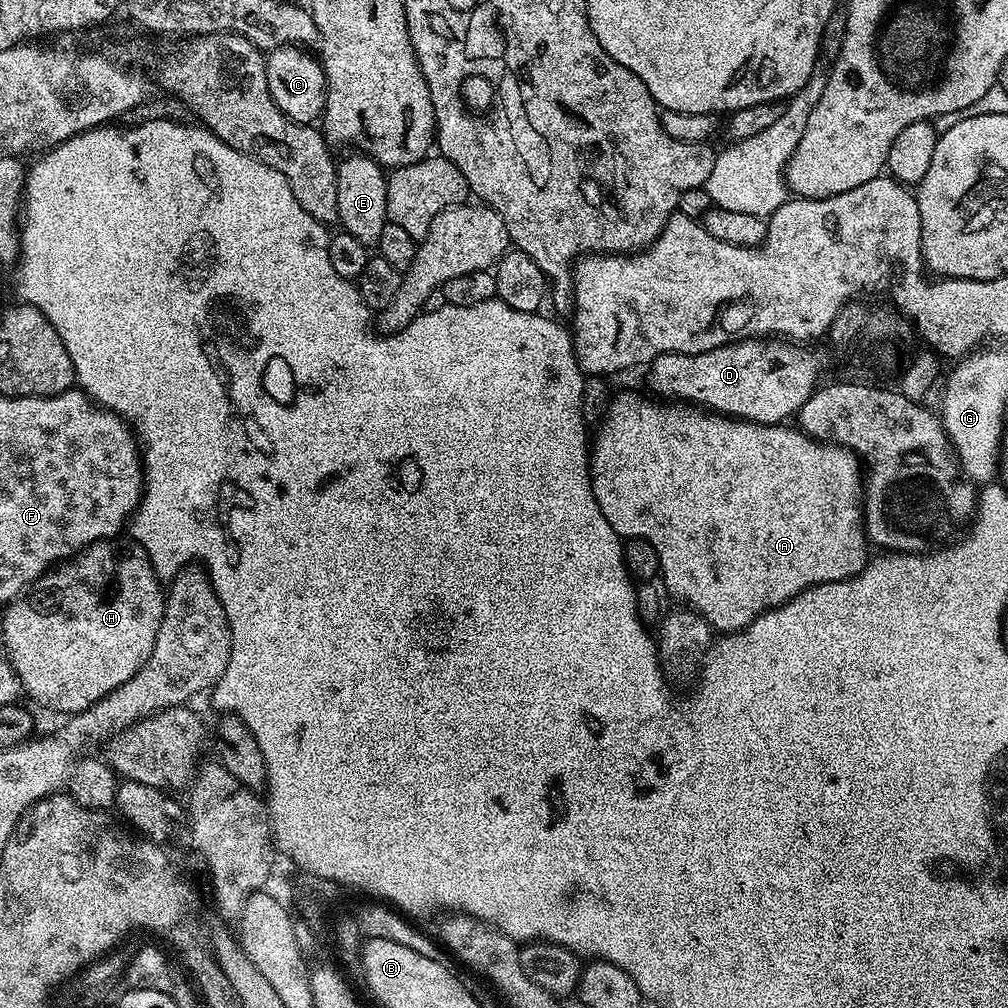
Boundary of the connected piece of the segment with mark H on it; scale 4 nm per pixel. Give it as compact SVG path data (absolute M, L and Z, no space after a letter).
M120 538L115 543L100 540L91 544L74 558L41 576L39 588L40 612L28 604L20 604L24 602L12 602L5 607L8 609L4 612L2 646L8 652L8 661L26 696L56 712L82 714L106 698L106 694L130 682L130 678L142 670L146 658L150 658L154 638L158 638L158 626L162 626L164 617L165 589L144 547L131 538Z

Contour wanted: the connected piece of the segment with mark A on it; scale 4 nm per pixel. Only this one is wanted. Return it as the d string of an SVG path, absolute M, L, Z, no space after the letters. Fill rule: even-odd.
M617 391L612 397L612 405L604 419L600 421L590 444L590 467L592 469L592 489L594 498L606 514L606 522L622 538L645 540L654 546L660 563L659 579L662 588L676 602L683 602L692 611L702 616L707 624L720 634L740 631L754 618L771 608L782 606L794 599L805 588L815 584L829 584L839 580L849 580L867 566L870 541L864 534L864 485L862 461L855 452L840 444L816 440L801 432L799 427L788 428L783 424L755 424L749 420L734 420L731 416L721 416L687 402L661 402L659 399L647 400L636 392Z

